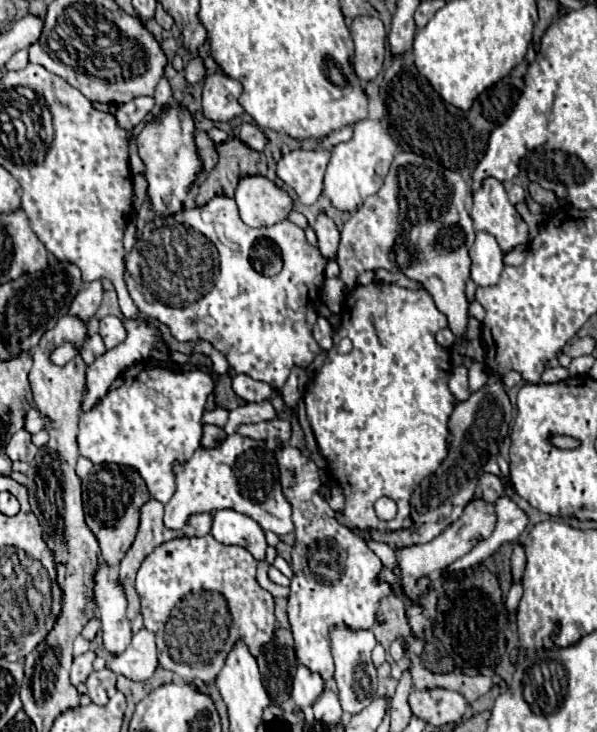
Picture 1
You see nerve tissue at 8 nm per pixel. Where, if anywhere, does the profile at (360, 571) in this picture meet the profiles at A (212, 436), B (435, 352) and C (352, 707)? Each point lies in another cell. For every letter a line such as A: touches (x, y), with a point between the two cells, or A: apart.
A: apart
B: touches (343, 524)
C: touches (331, 646)

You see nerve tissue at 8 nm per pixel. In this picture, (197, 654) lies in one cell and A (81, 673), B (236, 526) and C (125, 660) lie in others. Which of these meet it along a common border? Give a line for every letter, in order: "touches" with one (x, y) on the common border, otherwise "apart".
A: apart
B: touches (234, 544)
C: touches (155, 642)

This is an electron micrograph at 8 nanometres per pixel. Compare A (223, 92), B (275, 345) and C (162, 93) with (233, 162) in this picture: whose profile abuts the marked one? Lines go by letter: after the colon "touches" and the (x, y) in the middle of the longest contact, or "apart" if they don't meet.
A: apart
B: touches (226, 196)
C: apart

